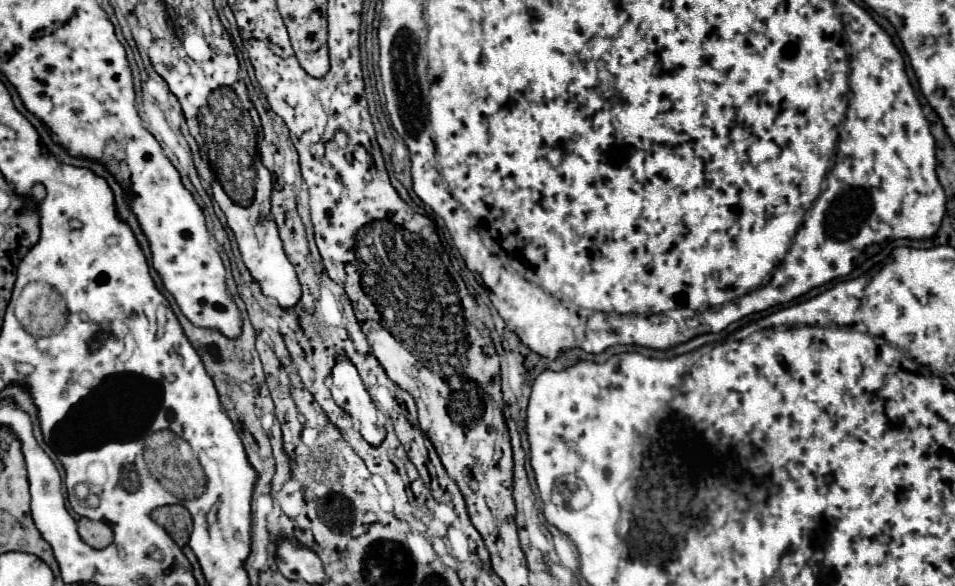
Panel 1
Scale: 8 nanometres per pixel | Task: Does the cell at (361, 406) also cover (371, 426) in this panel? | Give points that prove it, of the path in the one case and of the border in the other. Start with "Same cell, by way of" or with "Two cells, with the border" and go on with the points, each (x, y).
Same cell, by way of (370, 427)

